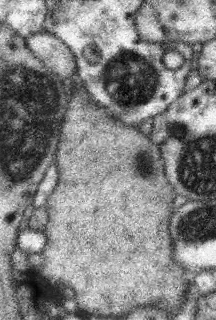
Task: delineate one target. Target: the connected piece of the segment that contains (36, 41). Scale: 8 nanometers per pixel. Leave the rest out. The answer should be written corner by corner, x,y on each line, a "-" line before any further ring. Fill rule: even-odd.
41,29
24,39
27,49
40,59
56,76
61,79
70,77
76,71
71,51
59,40

